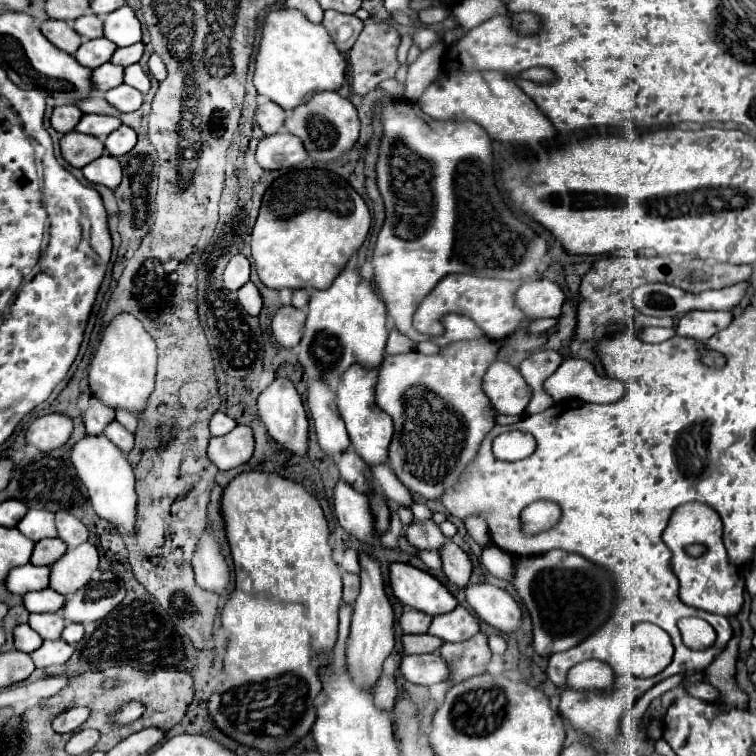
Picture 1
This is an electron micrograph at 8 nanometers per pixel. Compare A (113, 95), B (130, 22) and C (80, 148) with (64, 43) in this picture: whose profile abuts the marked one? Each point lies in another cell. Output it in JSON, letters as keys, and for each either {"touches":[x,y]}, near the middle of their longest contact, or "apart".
{"A":"apart","B":"apart","C":"apart"}

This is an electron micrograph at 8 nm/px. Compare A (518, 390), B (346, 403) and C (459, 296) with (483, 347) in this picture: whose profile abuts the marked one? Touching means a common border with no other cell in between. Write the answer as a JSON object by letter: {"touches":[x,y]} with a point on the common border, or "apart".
{"A":{"touches":[485,392]},"B":{"touches":[385,412]},"C":{"touches":[493,340]}}

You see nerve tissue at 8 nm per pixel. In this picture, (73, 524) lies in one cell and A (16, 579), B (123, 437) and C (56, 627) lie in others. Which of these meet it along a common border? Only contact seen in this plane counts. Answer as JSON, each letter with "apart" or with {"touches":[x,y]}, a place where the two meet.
{"A":"apart","B":"apart","C":"apart"}

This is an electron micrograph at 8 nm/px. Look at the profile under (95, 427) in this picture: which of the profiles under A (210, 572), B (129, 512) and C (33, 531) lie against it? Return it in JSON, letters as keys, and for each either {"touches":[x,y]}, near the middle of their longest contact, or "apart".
{"A":"apart","B":{"touches":[94,435]},"C":"apart"}

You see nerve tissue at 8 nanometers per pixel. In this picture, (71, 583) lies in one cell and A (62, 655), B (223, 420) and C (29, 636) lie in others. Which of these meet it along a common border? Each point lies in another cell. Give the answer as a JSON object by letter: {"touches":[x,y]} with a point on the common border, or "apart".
{"A":"apart","B":"apart","C":"apart"}

